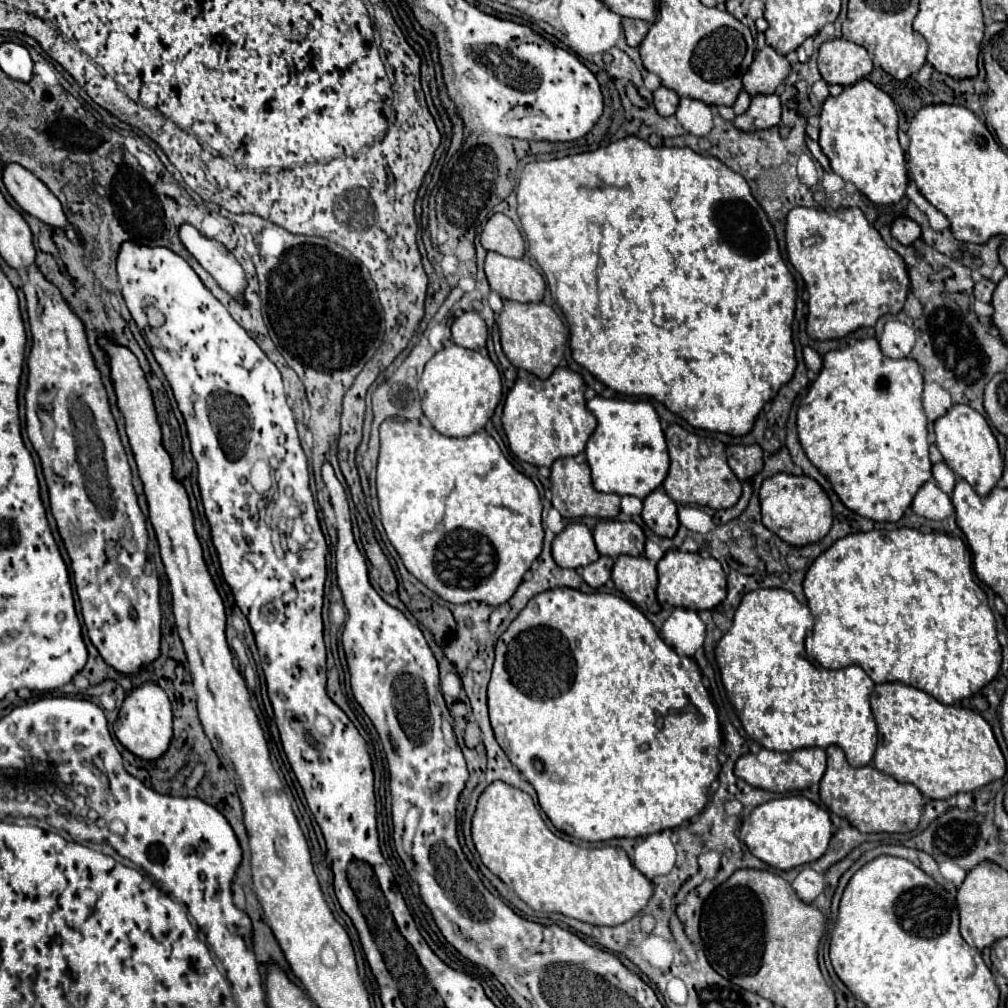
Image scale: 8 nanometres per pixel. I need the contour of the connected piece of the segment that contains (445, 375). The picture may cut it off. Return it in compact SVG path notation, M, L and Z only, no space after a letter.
M449 343L437 351L425 365L419 379L419 395L425 417L447 437L469 437L485 427L501 401L501 375L489 357L477 351Z

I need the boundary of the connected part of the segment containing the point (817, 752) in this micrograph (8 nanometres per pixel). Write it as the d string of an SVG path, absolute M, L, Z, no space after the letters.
M819 747L799 749L799 751L791 751L791 753L761 749L759 753L747 753L747 755L739 757L739 761L735 763L737 777L741 777L743 781L747 781L753 787L767 789L773 793L807 789L813 783L819 783L823 773L825 773L825 751Z

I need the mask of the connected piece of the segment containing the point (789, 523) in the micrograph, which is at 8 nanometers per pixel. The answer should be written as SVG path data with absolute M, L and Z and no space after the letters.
M777 473L763 481L761 485L761 513L763 513L763 525L771 529L775 535L779 535L783 541L791 545L809 545L823 539L833 521L831 501L827 493L821 489L821 485L807 477L807 475L787 475Z

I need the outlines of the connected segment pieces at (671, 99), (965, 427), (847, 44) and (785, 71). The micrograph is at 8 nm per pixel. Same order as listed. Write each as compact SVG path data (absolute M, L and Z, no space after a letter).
M661 85L657 91L653 91L653 103L655 103L659 115L669 117L669 115L673 115L677 111L679 97L677 97L675 91L671 91L671 89L667 89L667 87Z
M953 405L951 411L935 421L935 435L935 445L941 451L945 463L955 475L965 479L975 489L975 493L987 495L999 483L1003 475L1003 457L983 415L979 415L969 405Z
M833 39L825 41L819 49L819 71L827 83L853 85L869 75L871 69L869 53L851 41Z
M773 47L757 51L749 71L743 75L743 89L755 97L759 93L775 93L777 85L789 75L791 65L785 55L779 55Z

